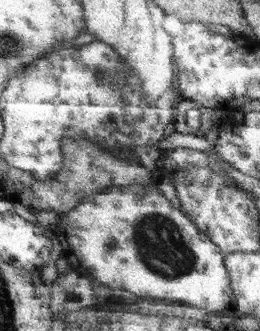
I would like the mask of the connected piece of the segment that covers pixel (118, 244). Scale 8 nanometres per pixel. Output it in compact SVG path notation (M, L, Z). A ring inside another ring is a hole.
M157 184L128 185L95 193L85 197L73 211L61 213L60 218L53 233L62 246L61 255L73 271L80 270L114 290L126 289L139 298L167 300L218 314L237 310L237 299L222 249L199 229L191 217L175 209L157 189Z

